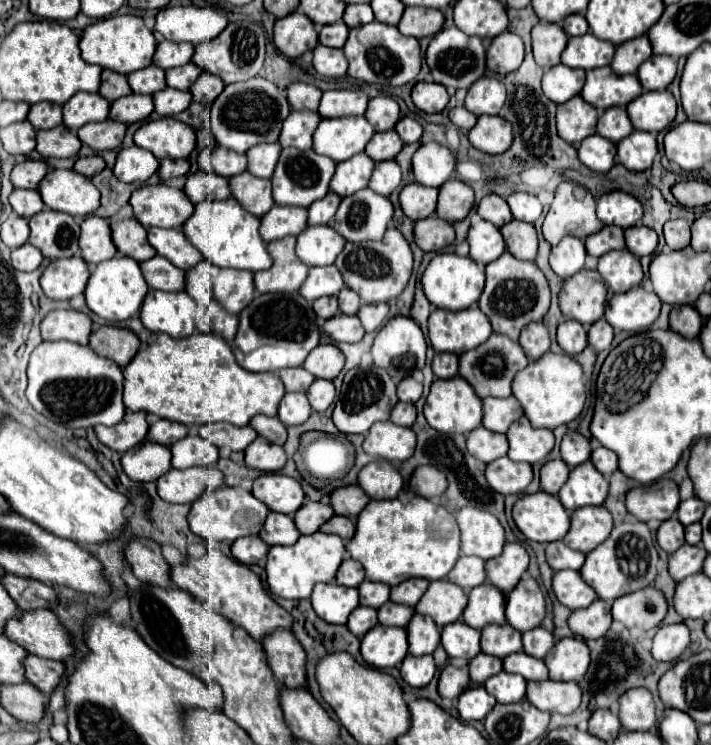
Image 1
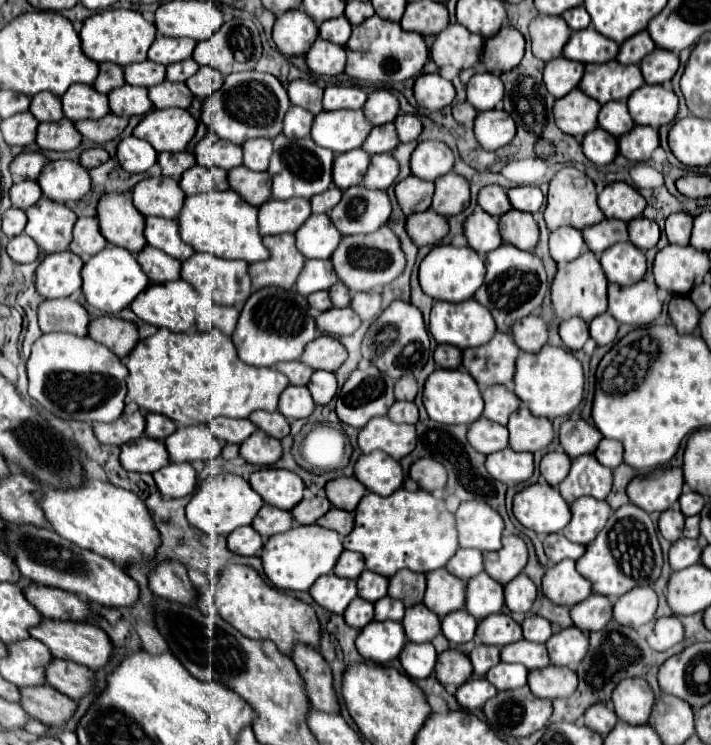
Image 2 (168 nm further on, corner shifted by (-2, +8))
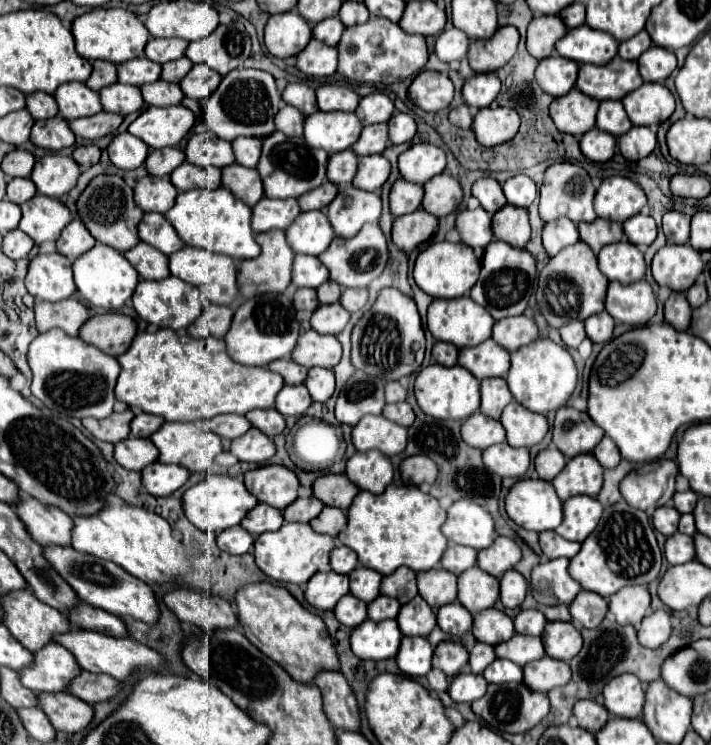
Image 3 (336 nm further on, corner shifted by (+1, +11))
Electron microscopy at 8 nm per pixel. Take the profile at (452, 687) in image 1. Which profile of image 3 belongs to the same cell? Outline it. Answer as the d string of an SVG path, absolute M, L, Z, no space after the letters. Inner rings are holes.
M443 641L435 647L433 667L441 669L447 677L455 677L461 671L461 667L467 665L467 659L469 659L469 653L461 643Z

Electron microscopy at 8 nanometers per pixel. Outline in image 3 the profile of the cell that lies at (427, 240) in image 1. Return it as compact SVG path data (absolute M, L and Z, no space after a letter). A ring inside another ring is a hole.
M417 209L411 215L401 215L393 223L393 243L403 251L413 251L417 245L429 241L439 229L439 221L423 211Z

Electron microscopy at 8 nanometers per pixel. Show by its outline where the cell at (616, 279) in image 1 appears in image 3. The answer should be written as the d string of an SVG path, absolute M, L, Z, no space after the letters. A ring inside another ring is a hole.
M629 241L605 245L597 257L599 269L609 281L619 281L627 285L639 281L645 275L643 253Z

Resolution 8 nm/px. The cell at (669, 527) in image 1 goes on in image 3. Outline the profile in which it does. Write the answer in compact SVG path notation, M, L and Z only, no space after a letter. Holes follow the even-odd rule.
M663 505L653 513L653 525L665 537L669 537L669 535L673 535L677 531L679 519L681 519L681 515L673 505Z

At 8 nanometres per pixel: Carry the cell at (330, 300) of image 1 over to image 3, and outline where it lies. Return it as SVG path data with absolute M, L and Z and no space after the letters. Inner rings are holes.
M297 289L293 305L297 311L315 311L319 307L319 299L317 299L317 291L315 289Z

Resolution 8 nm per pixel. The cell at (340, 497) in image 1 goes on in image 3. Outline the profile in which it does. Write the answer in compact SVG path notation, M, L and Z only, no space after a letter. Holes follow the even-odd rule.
M323 475L313 483L313 495L329 507L349 509L351 501L359 493L359 487L349 481L347 475Z

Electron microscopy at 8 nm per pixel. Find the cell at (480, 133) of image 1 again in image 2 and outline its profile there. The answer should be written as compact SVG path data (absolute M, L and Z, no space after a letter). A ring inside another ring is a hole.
M486 110L476 116L474 134L484 150L498 150L512 142L516 136L516 124L504 110Z

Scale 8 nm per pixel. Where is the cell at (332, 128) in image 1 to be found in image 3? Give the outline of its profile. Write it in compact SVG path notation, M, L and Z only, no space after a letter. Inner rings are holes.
M317 111L305 119L305 141L319 149L327 149L327 153L339 153L349 149L361 135L363 125L359 117L351 111Z

